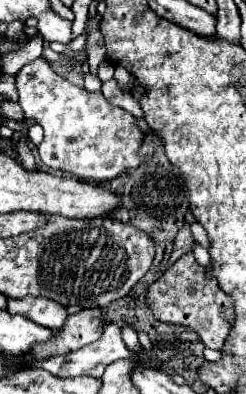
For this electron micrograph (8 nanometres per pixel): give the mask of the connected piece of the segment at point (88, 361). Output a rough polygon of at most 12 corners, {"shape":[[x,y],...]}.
{"shape":[[110,323],[82,351],[36,361],[56,377],[102,377],[104,369],[132,357]]}

